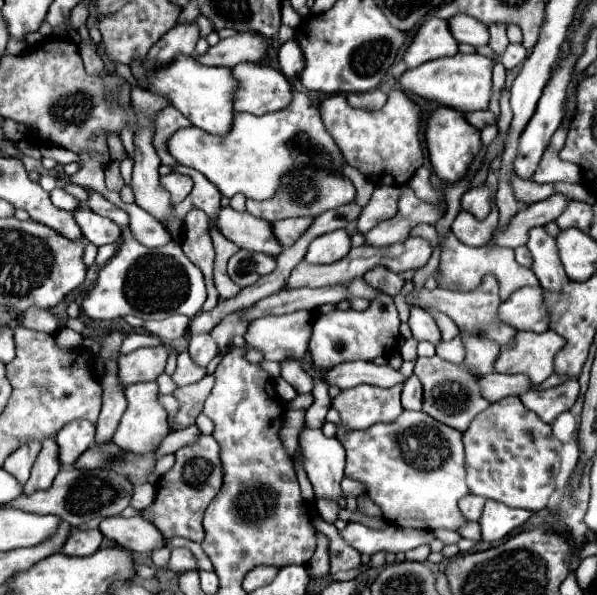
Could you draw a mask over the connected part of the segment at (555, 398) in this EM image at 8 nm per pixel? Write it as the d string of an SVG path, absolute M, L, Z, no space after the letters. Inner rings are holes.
M567 380L565 384L549 390L529 390L523 394L523 404L533 410L543 422L551 424L561 412L569 410L579 396L579 382Z

